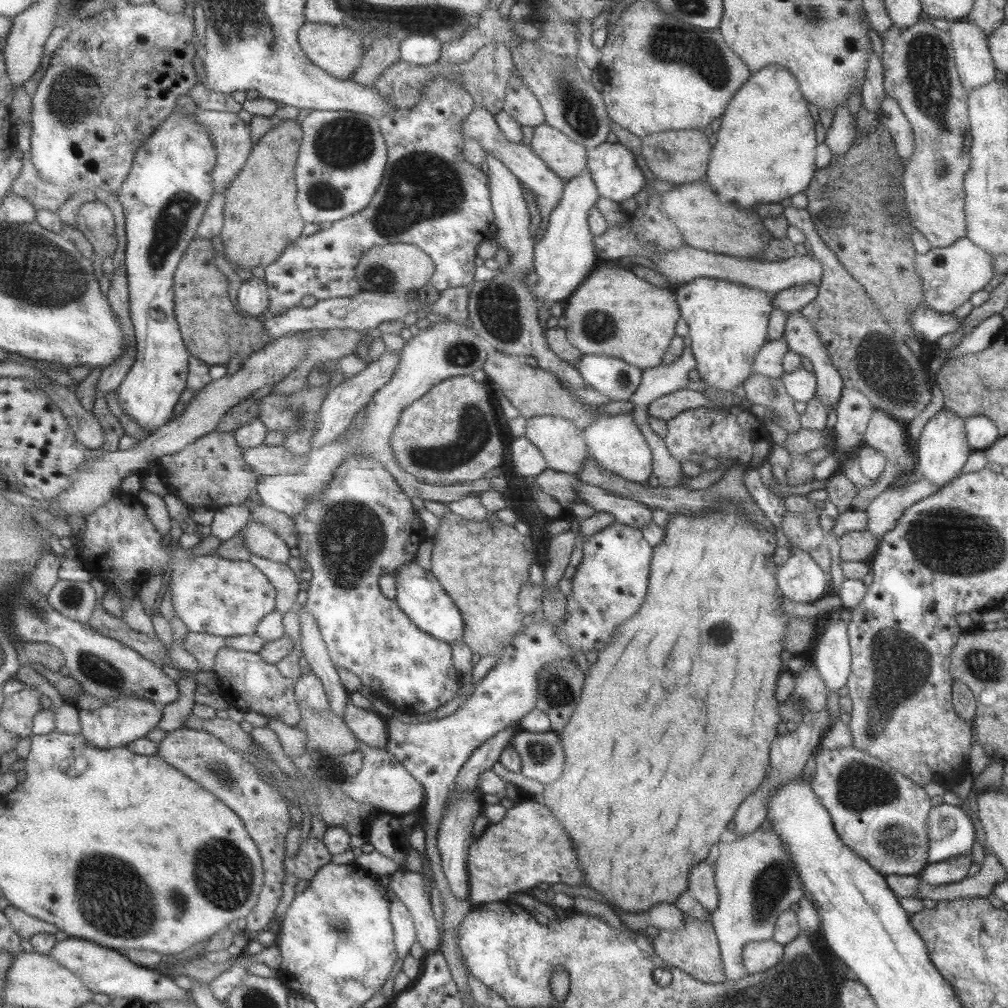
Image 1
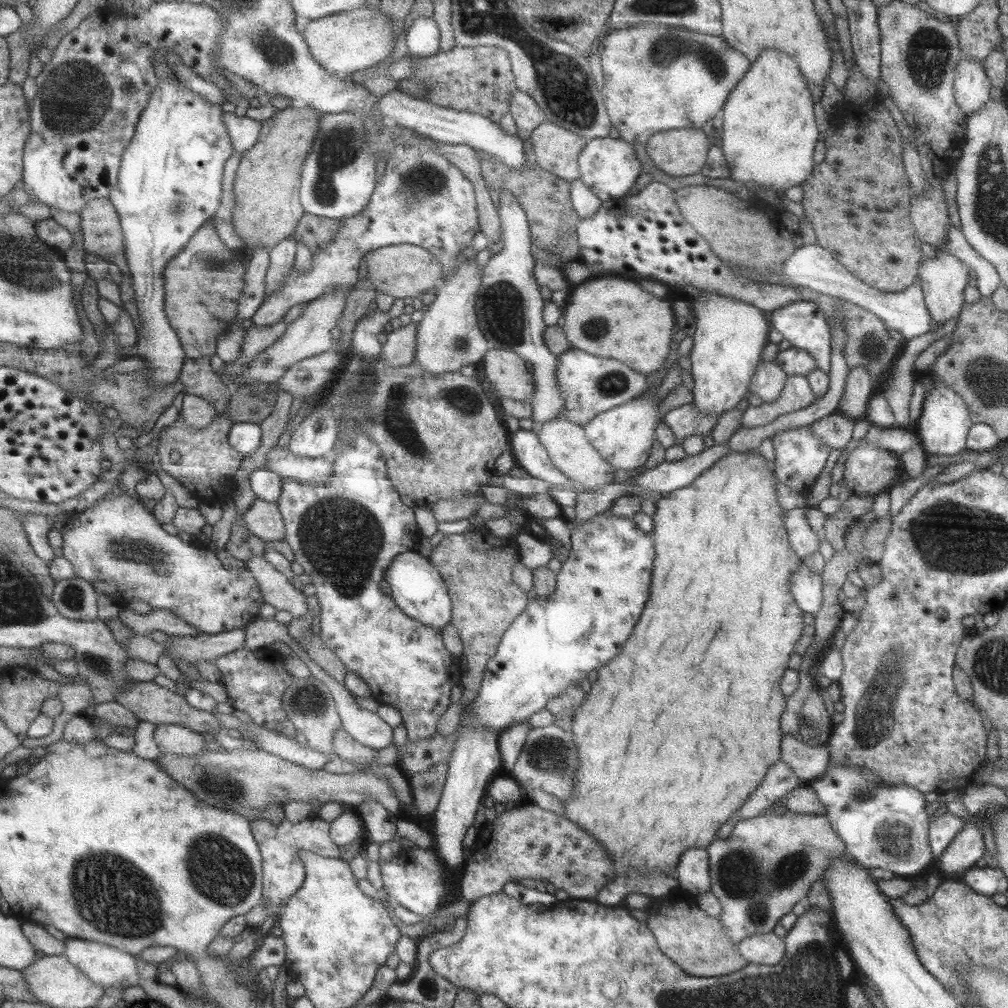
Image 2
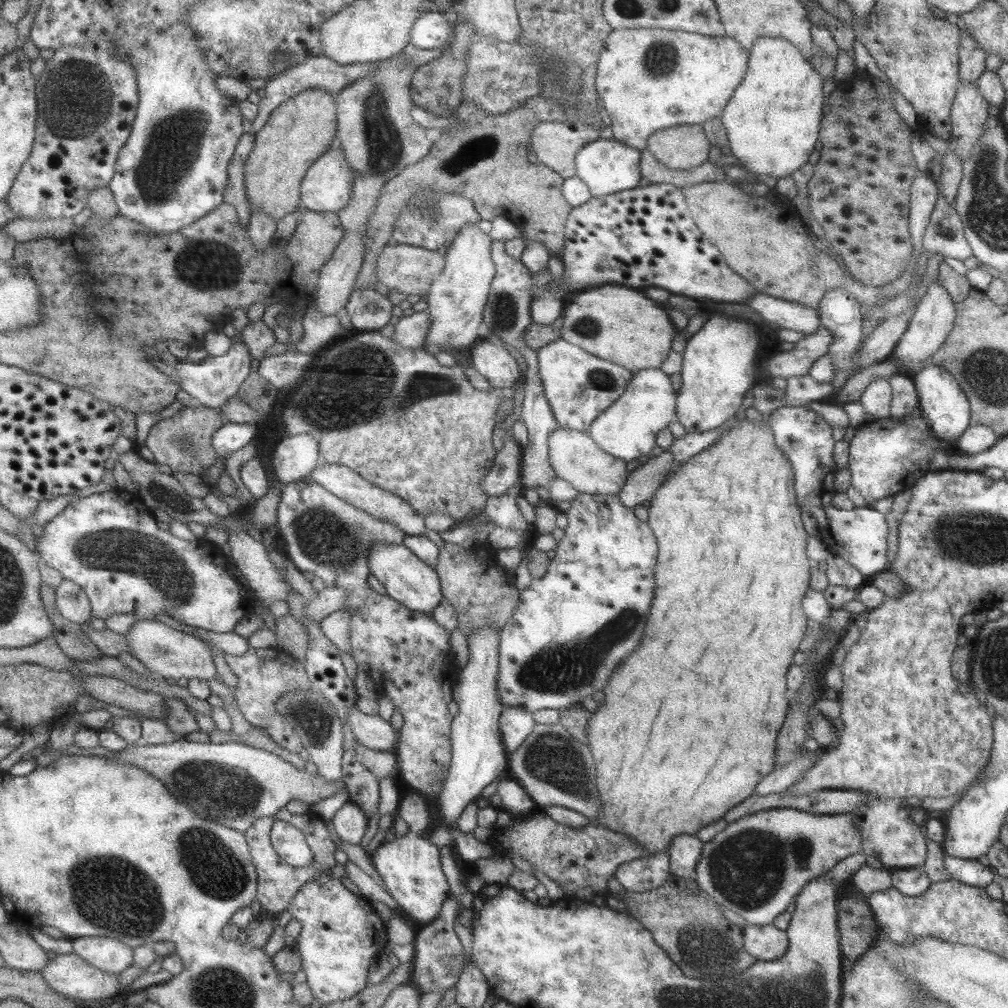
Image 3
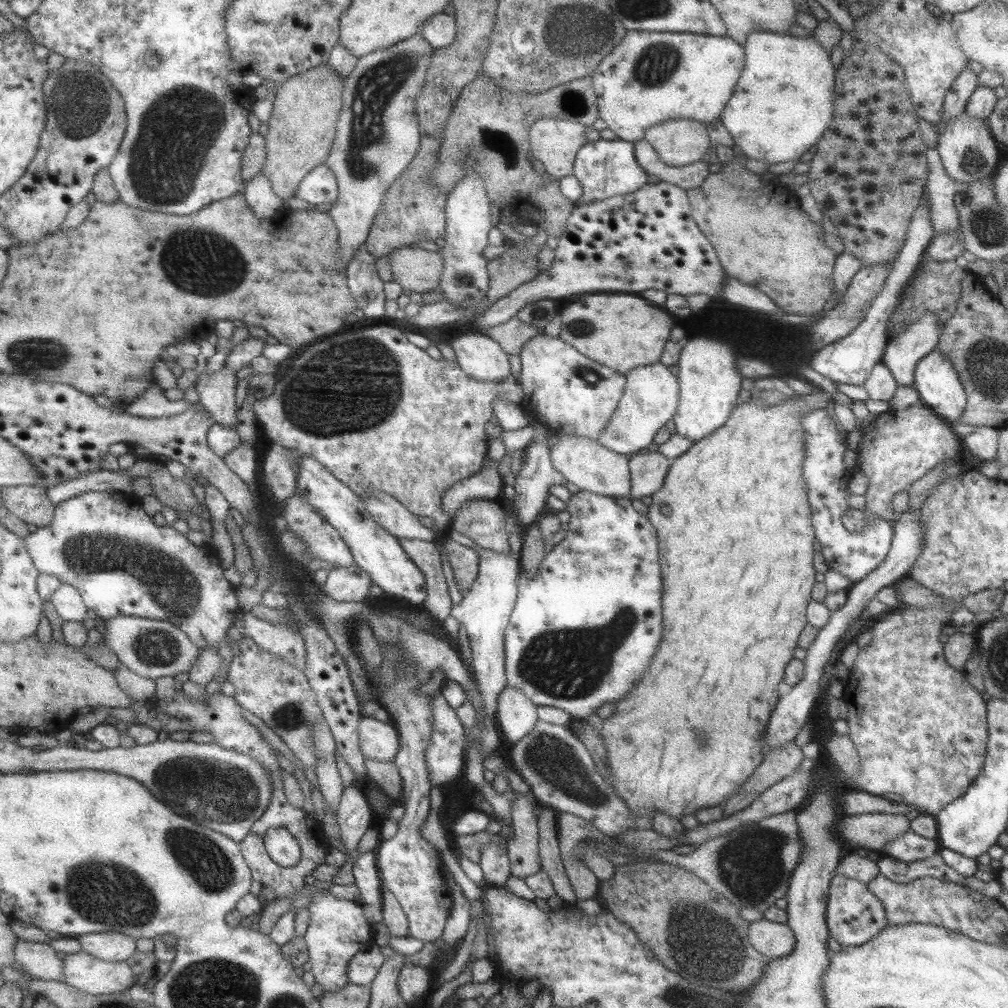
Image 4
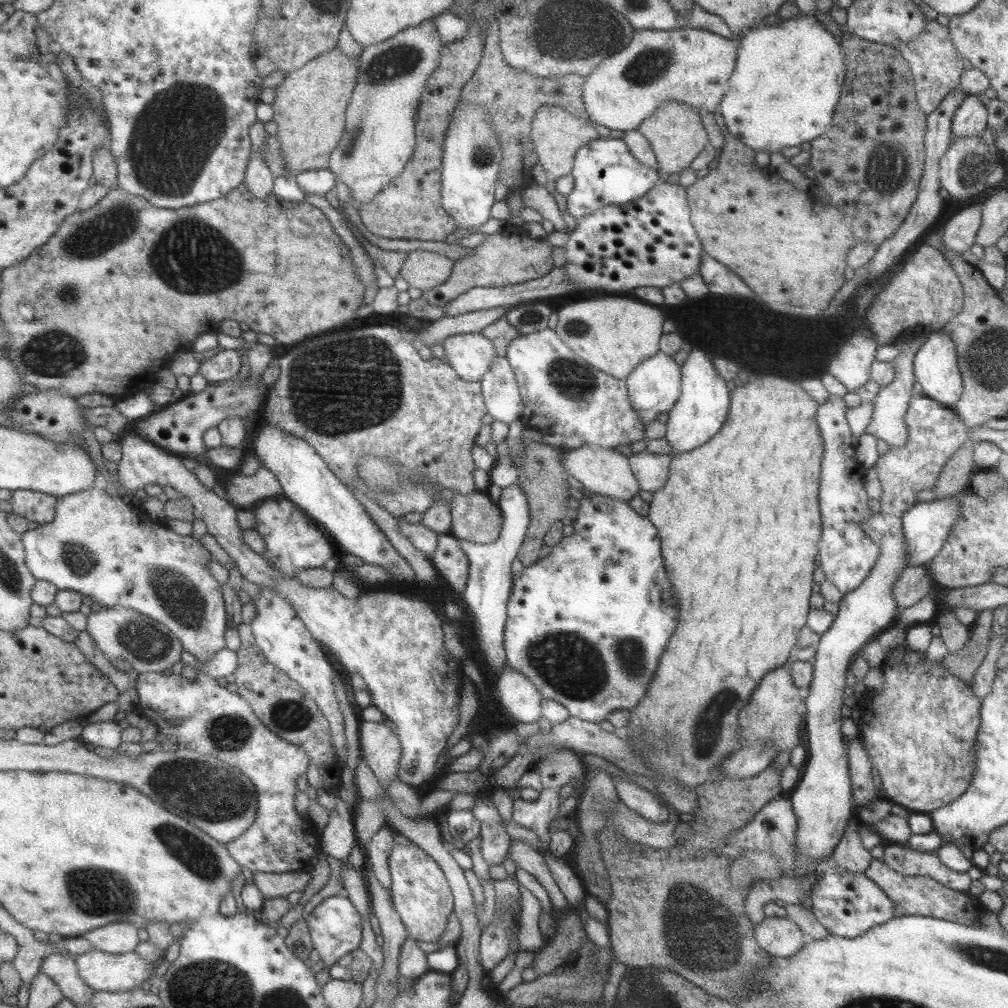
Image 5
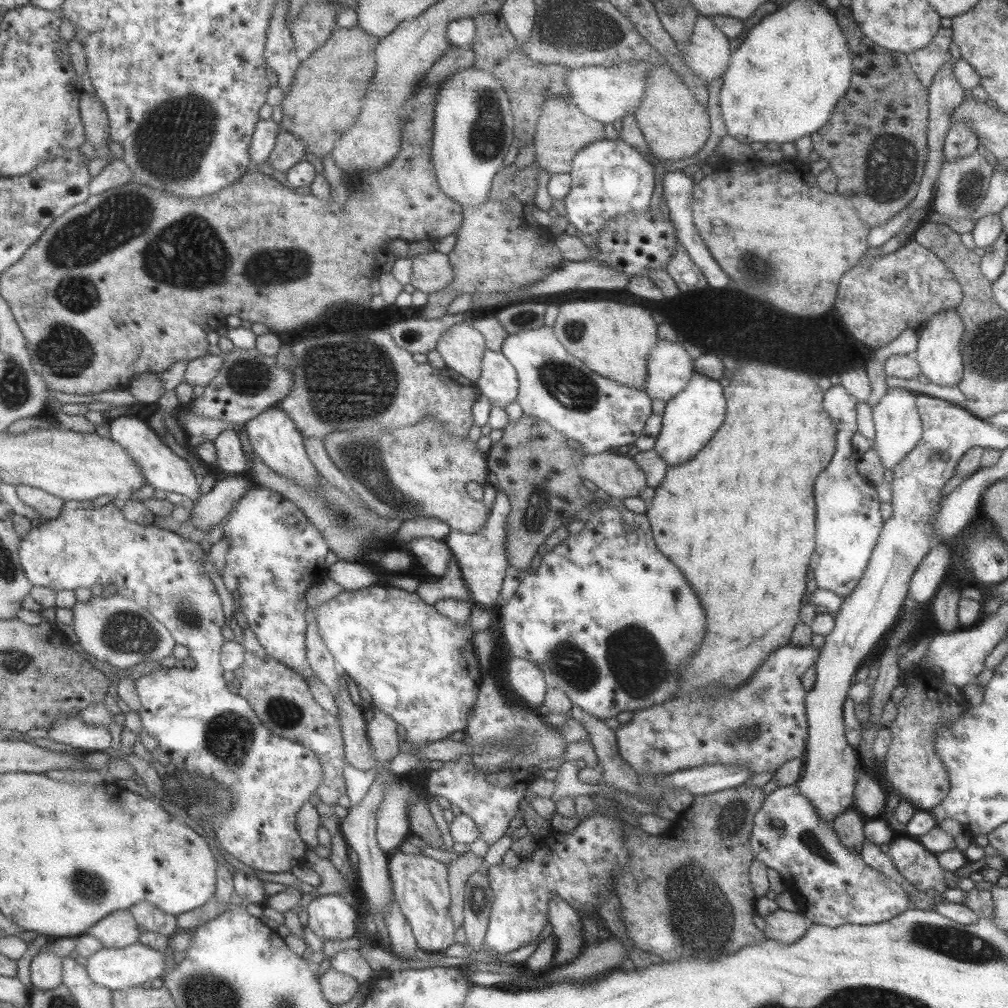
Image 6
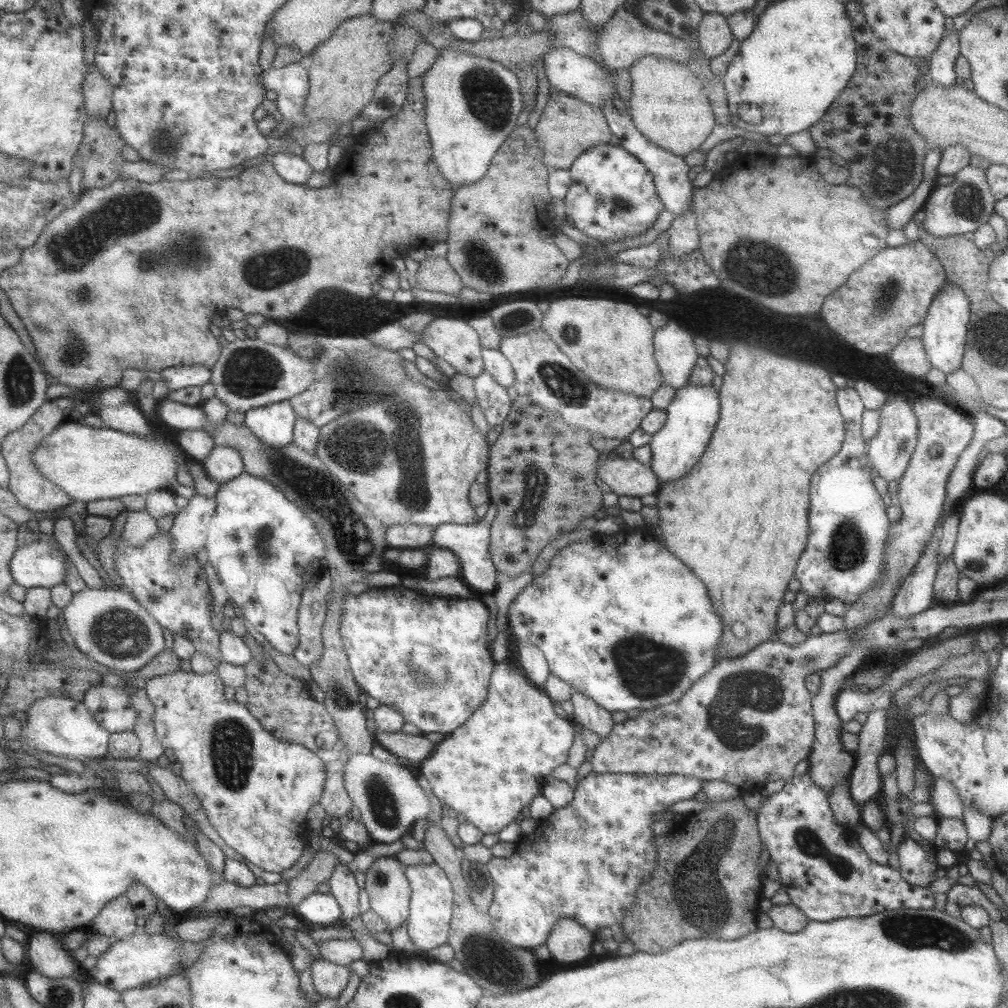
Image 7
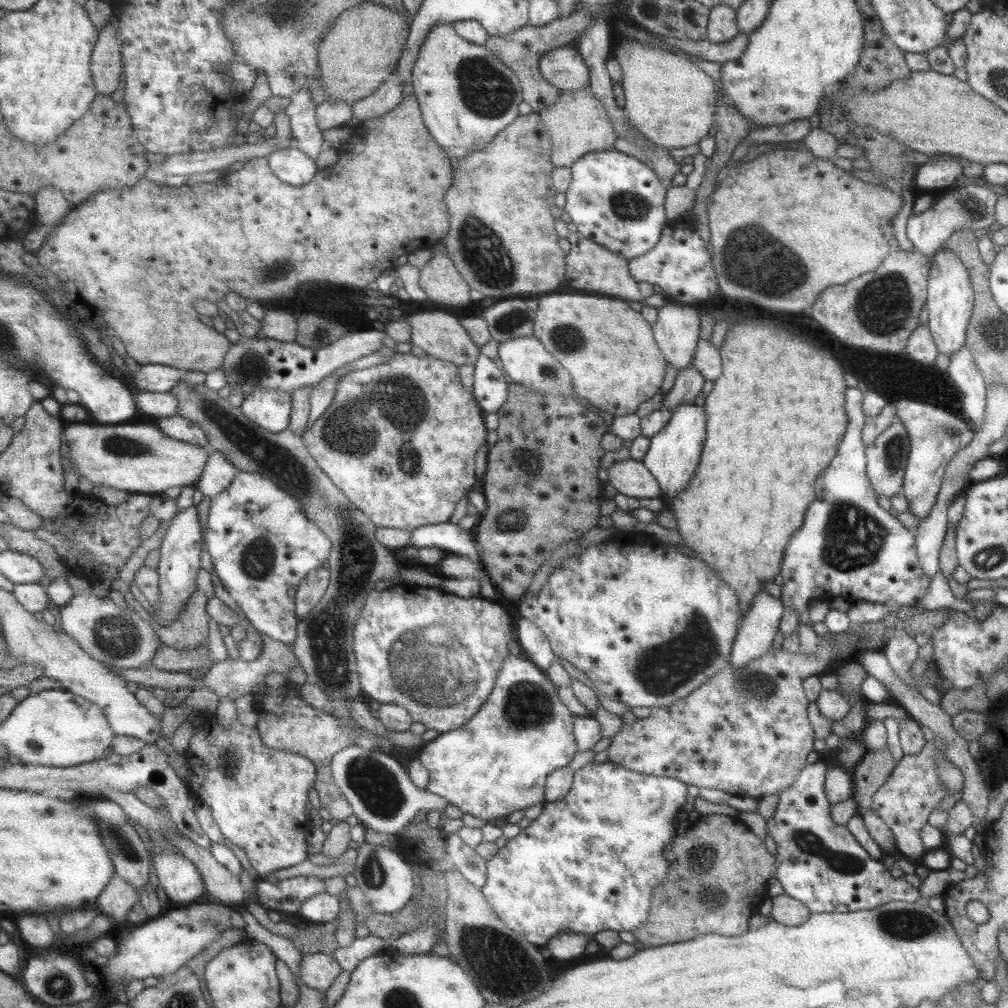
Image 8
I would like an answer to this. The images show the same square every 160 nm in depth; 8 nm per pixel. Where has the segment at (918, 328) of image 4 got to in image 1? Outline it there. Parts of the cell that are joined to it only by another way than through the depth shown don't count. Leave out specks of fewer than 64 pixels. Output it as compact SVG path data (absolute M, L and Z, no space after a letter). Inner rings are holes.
M966 237L955 240L953 244L942 248L930 248L925 254L915 253L914 268L915 274L917 274L922 290L924 303L941 314L949 314L954 308L961 306L964 302L967 302L971 294L982 290L982 288L994 277L995 271L992 269L993 257L979 249L975 244L971 243Z

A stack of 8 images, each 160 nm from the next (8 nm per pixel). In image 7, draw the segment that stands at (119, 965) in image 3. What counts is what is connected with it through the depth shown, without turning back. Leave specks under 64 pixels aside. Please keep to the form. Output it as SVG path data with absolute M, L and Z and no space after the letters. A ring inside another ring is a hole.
M123 894L118 899L108 902L91 926L95 932L113 940L126 939L131 933L138 931L135 928L136 916L130 899Z

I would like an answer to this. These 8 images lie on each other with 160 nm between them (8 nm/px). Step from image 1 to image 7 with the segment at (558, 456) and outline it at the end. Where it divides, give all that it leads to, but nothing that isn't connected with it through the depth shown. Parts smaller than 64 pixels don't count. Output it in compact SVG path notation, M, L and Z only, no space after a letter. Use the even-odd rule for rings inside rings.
M626 455L598 461L596 476L618 496L655 496L661 485L648 464L640 463Z

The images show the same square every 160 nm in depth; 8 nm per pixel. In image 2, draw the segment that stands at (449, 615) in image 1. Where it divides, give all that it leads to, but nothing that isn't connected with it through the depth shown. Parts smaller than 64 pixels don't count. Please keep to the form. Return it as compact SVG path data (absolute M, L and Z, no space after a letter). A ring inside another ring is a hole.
M407 551L395 557L383 573L383 579L391 588L394 605L409 618L438 631L451 618L451 599L443 579L428 558L416 551Z

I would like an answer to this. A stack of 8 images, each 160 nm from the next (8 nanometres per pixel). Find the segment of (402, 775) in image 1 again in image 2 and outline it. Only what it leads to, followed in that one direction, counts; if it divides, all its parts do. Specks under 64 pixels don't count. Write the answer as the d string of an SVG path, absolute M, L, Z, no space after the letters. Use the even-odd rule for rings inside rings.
M241 748L224 749L223 752L209 750L201 756L162 754L154 762L203 804L235 814L243 815L250 808L261 810L268 804L284 805L289 800L305 803L335 801L354 808L365 799L373 799L393 816L397 816L401 805L384 777L376 775L372 768L352 774L329 774L322 769L313 771L296 766L259 748L252 751Z

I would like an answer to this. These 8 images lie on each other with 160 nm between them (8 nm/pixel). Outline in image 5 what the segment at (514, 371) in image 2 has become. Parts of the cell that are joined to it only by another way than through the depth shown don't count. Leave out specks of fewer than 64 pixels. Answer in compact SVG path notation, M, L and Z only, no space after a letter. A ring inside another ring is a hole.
M480 332L454 334L440 343L445 361L467 382L479 381L497 358L492 342Z

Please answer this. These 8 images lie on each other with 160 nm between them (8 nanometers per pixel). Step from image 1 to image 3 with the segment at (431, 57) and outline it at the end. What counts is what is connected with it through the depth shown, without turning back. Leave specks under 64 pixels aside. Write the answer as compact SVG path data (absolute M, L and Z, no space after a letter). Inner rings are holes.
M436 9L431 10L414 20L410 30L410 47L423 50L439 48L448 39L449 31L446 15Z

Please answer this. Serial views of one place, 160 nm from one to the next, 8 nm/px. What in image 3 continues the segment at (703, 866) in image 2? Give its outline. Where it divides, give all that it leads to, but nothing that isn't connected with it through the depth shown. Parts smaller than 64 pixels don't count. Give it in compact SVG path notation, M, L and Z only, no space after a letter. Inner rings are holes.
M677 834L675 838L671 838L666 848L670 874L694 880L694 866L701 854L702 844L691 834Z

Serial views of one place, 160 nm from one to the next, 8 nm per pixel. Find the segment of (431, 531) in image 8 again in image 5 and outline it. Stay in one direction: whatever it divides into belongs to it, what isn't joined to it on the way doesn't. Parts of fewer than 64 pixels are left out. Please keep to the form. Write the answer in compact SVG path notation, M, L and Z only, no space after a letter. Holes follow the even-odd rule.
M515 484L502 488L497 506L502 514L502 523L495 541L479 545L459 539L461 550L465 553L468 562L467 580L460 592L461 600L473 622L477 648L483 650L481 656L487 662L487 666L491 666L489 672L493 672L495 676L507 665L503 646L503 629L507 620L506 606L514 579L511 577L511 562L515 560L529 522L525 495Z

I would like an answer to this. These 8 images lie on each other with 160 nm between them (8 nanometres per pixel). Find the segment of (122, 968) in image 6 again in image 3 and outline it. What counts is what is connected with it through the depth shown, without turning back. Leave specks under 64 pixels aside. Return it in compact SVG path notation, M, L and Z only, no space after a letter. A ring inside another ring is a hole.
M77 953L56 955L41 974L61 994L83 1000L117 997L122 988L119 976L95 968Z

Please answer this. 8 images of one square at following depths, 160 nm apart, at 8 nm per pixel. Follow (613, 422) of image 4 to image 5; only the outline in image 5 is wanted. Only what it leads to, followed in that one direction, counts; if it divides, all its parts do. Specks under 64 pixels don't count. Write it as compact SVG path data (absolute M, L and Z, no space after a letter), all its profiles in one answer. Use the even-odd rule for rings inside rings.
M657 352L645 358L637 365L626 378L626 389L629 393L631 408L640 416L642 425L645 426L654 420L656 414L667 412L680 395L681 367L675 360L663 352Z

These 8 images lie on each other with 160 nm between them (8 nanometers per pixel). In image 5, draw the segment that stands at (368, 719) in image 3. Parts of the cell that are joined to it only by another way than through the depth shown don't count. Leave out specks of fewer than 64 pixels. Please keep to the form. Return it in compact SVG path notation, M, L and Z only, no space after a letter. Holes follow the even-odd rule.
M381 722L359 724L361 758L378 780L380 790L387 793L388 784L397 779L401 747L396 732Z

